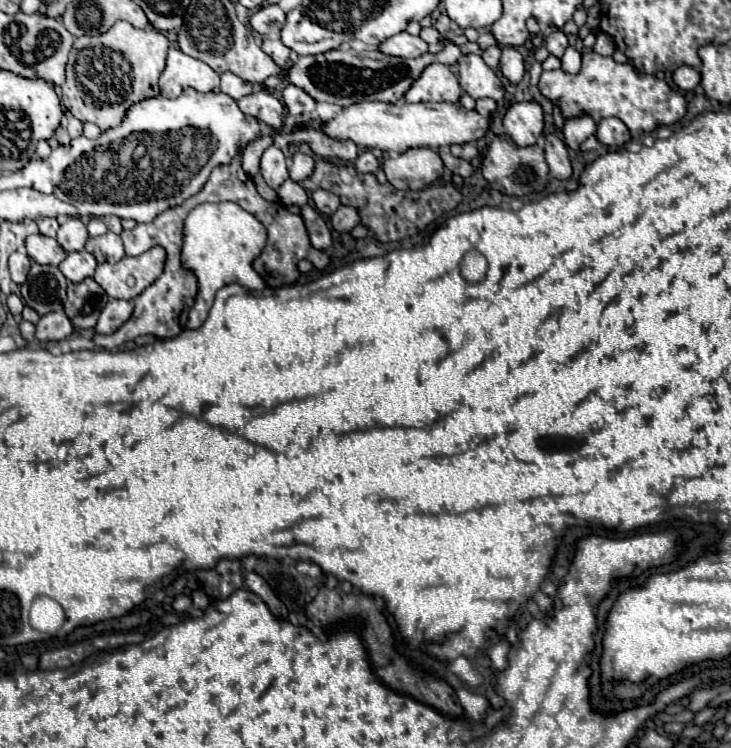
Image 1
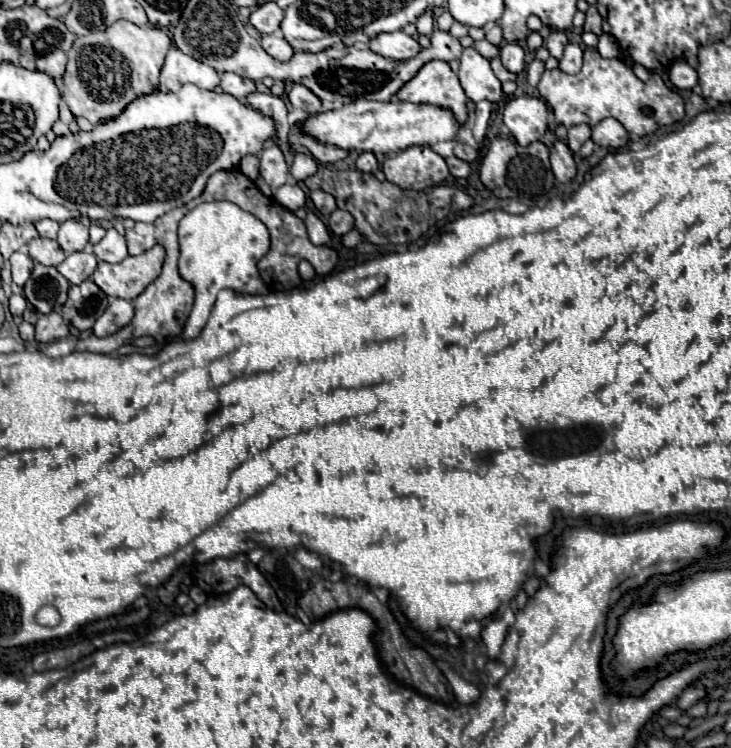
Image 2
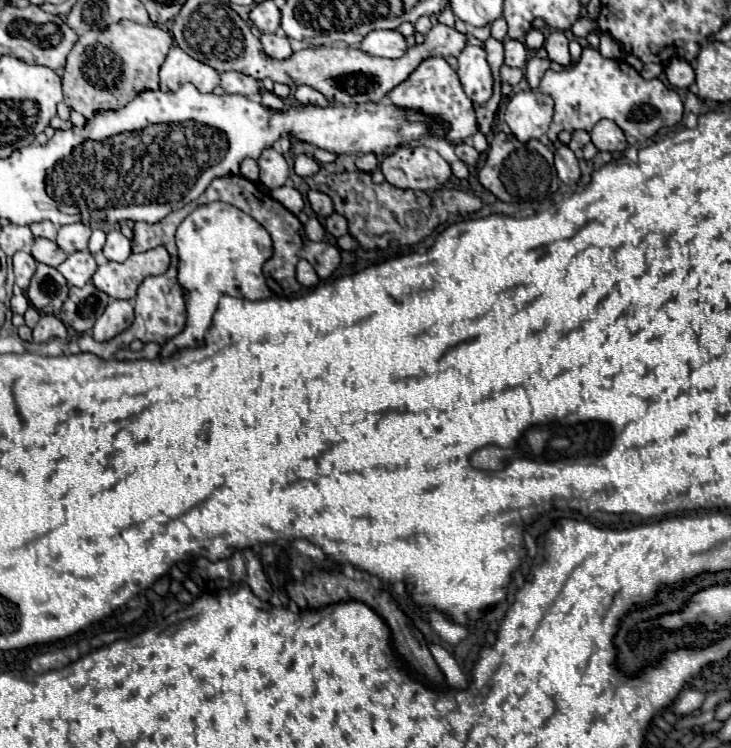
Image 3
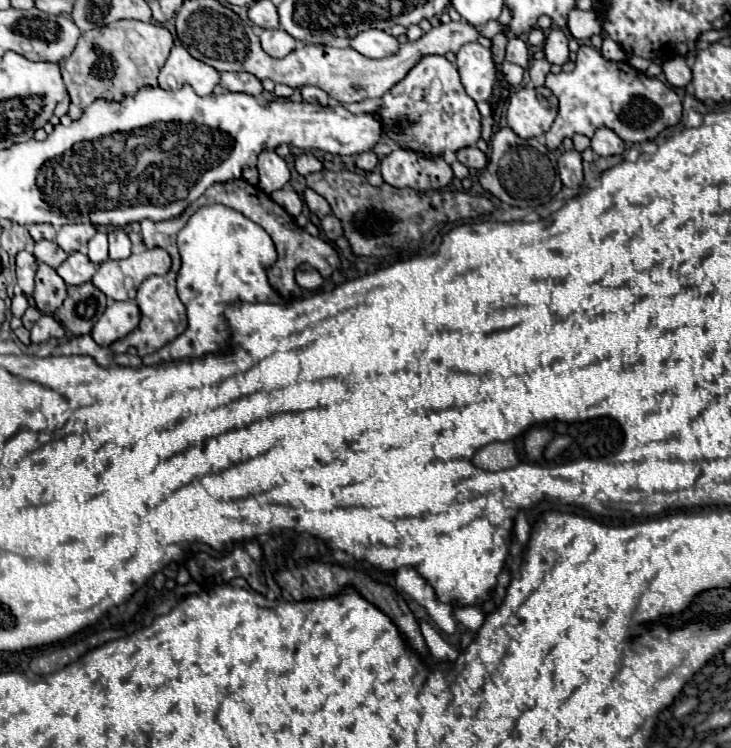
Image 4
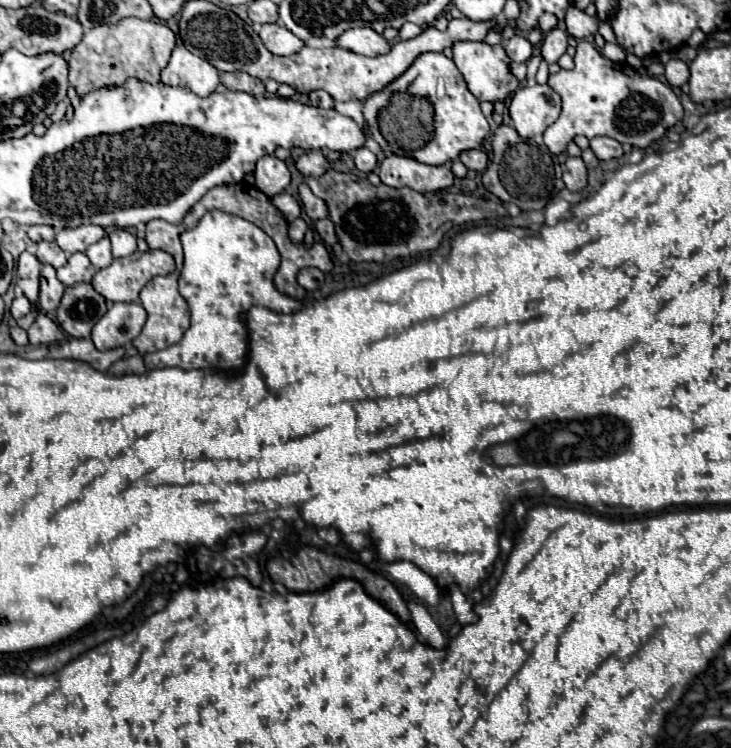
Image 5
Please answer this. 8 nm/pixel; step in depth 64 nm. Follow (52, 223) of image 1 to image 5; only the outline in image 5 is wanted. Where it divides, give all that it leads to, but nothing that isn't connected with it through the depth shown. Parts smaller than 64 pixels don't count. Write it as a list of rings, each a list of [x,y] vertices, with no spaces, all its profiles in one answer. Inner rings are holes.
[[[28,226],[28,236],[32,242],[42,242],[42,240],[54,240],[54,228],[52,226]]]

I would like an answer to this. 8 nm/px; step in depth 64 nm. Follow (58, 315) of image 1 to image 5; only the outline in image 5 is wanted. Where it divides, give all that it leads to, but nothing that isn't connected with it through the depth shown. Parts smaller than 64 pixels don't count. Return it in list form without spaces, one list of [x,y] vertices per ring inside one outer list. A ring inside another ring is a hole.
[[[40,312],[36,322],[30,326],[28,336],[30,336],[30,344],[40,346],[40,344],[50,344],[50,342],[62,340],[64,332],[62,332],[62,328],[48,314]]]

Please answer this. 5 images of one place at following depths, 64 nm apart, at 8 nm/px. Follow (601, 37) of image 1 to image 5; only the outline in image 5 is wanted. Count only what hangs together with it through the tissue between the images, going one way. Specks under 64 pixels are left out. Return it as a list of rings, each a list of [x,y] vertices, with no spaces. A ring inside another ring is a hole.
[[[606,42],[606,46],[602,48],[602,54],[604,54],[608,60],[612,60],[612,62],[624,62],[624,60],[626,60],[624,48],[620,48],[618,44],[610,44],[610,42]]]

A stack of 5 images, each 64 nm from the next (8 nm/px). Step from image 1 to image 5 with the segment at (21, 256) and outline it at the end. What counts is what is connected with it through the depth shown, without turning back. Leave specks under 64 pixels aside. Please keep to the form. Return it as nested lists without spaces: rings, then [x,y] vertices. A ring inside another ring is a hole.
[[[22,252],[18,258],[16,278],[18,278],[18,286],[32,304],[36,304],[36,296],[38,296],[38,274],[40,274],[38,258],[30,252]]]

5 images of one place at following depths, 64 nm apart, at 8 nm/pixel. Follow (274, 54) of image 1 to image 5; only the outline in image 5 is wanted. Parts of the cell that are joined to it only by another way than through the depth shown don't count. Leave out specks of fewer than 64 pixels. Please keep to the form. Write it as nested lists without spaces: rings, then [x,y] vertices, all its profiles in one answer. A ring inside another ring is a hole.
[[[264,24],[260,30],[260,40],[266,46],[266,50],[270,50],[276,56],[290,56],[304,46],[300,38],[296,38],[280,24]]]

